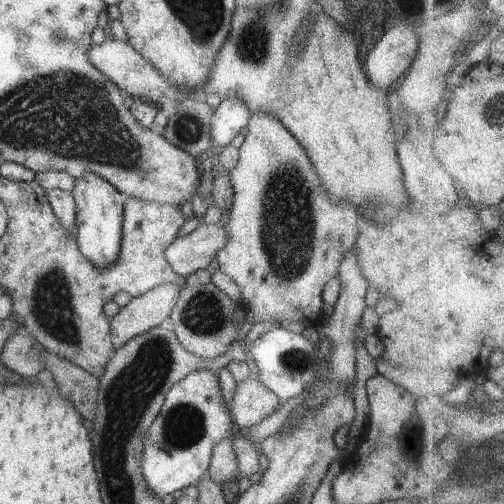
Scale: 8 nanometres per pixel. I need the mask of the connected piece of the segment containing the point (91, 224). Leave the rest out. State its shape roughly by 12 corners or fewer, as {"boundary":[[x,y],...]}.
{"boundary":[[89,171],[73,179],[81,254],[115,262],[126,199]]}

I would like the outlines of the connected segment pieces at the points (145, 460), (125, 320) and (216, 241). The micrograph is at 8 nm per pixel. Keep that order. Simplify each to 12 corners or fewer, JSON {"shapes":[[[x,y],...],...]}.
{"shapes":[[[218,374],[164,396],[140,467],[162,500],[207,473],[234,430]],[[163,283],[132,296],[113,317],[110,334],[125,342],[161,324],[181,285]],[[199,224],[164,250],[185,278],[205,269],[227,241],[224,226]]]}

